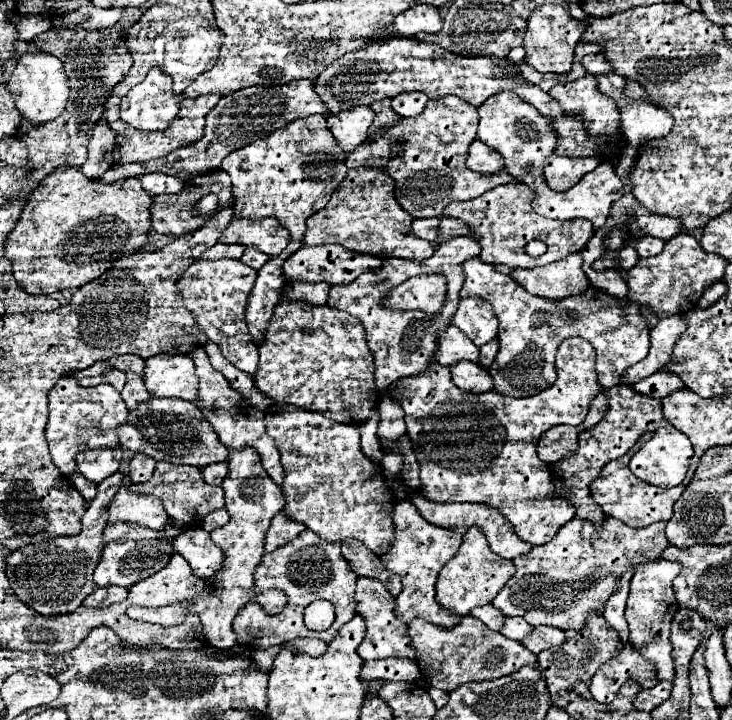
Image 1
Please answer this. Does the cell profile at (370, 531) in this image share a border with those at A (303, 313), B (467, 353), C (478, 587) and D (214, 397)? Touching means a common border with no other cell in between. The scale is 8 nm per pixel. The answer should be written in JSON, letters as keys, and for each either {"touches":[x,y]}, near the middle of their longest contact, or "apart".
{"A":{"touches":[316,411]},"B":"apart","C":"apart","D":{"touches":[275,448]}}

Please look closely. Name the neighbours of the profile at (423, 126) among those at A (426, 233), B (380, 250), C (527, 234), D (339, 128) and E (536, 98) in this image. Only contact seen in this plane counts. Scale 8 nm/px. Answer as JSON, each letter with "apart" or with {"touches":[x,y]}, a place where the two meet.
{"A":{"touches":[428,217]},"B":{"touches":[394,185]},"C":{"touches":[476,196]},"D":{"touches":[356,146]},"E":{"touches":[455,97]}}

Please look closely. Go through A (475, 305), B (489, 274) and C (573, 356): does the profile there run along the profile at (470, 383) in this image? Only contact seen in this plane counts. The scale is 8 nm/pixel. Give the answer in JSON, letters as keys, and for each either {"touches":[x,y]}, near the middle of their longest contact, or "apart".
{"A":"apart","B":{"touches":[491,378]},"C":{"touches":[465,390]}}

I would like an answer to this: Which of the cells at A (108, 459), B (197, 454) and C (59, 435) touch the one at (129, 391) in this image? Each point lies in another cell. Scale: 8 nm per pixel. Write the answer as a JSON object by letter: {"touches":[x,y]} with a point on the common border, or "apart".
{"A":"apart","B":{"touches":[140,405]},"C":{"touches":[123,401]}}

